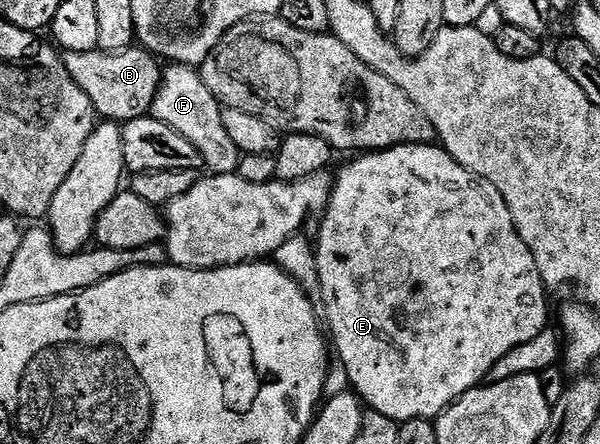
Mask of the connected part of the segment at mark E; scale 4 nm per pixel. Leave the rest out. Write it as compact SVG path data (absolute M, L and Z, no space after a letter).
M400 143L397 147L387 147L383 151L368 151L352 159L355 160L345 164L339 179L337 175L334 180L331 199L327 203L326 211L321 215L323 224L319 227L319 243L317 239L314 244L325 327L329 332L334 354L335 351L339 354L338 362L345 369L348 384L370 410L385 413L385 417L399 423L410 419L434 420L452 403L456 403L466 391L480 386L490 376L493 365L497 365L497 361L505 357L505 353L517 349L517 345L533 341L533 337L548 330L549 288L543 283L541 273L537 269L537 261L533 261L533 253L529 253L529 245L521 241L521 233L515 227L513 213L509 213L509 205L505 205L505 197L497 193L493 181L485 181L485 177L477 177L477 173L465 169L465 165L457 162L442 146L429 143Z

